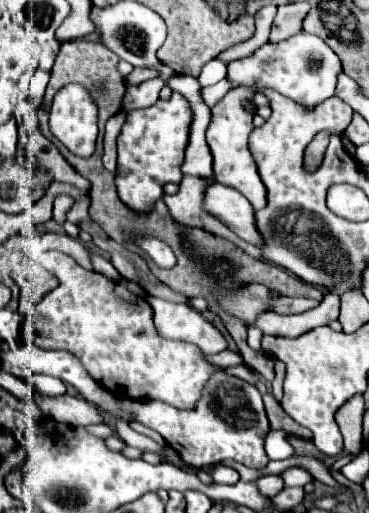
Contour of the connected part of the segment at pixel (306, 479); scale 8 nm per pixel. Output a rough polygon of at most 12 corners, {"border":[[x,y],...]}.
{"border":[[289,467],[279,477],[285,487],[307,485],[313,481],[311,473],[299,467]]}

